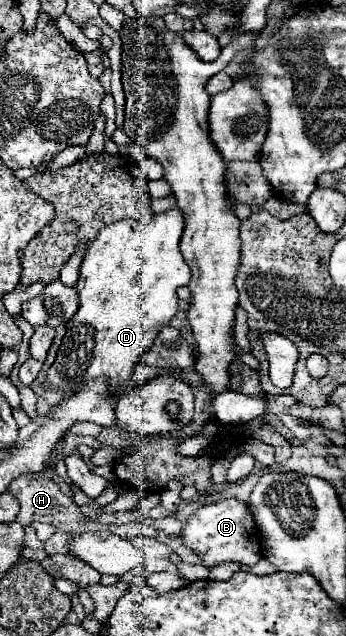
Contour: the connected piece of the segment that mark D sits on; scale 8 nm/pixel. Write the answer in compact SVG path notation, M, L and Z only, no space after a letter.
M173 206L171 210L155 214L151 224L143 224L139 220L117 220L105 226L91 242L75 286L79 290L79 310L75 318L67 322L67 334L57 350L57 358L47 370L47 380L51 386L57 386L63 396L69 394L73 386L81 386L81 382L97 378L99 374L117 378L117 386L121 386L153 338L157 338L161 328L167 326L169 320L179 312L177 288L187 286L191 280L191 270L179 252L181 234L183 214L177 206Z

